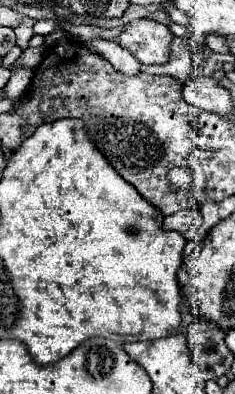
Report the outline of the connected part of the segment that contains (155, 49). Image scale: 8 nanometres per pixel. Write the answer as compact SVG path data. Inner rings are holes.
M142 17L124 25L124 31L120 33L118 43L124 49L128 49L138 61L144 59L146 63L162 65L168 61L172 39L174 35L166 25L150 17Z

